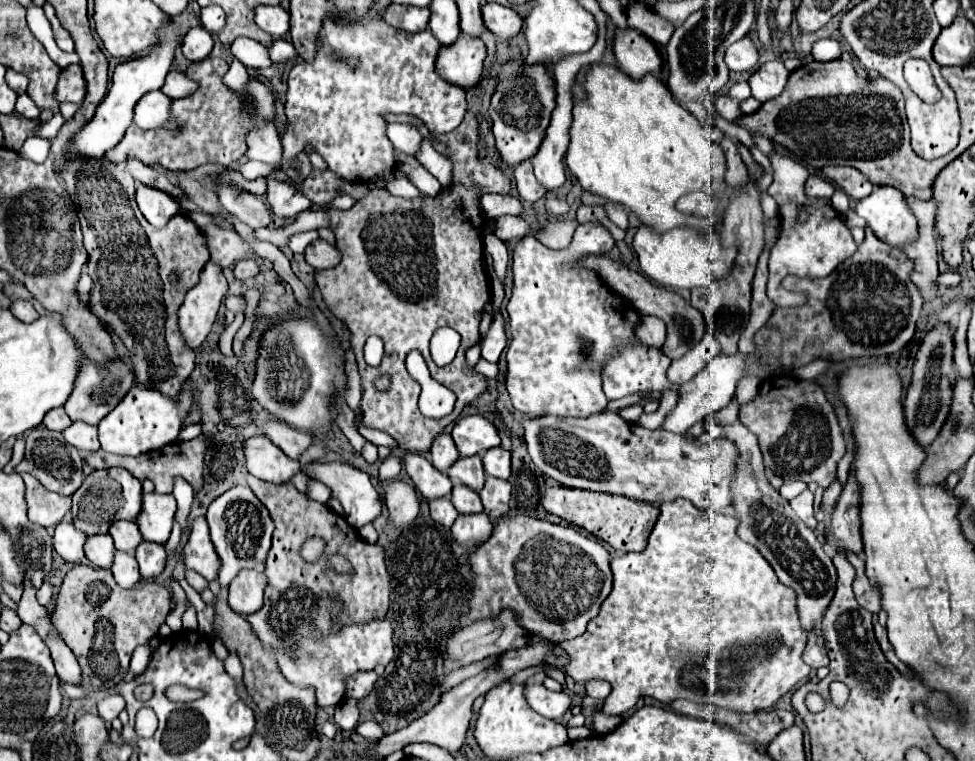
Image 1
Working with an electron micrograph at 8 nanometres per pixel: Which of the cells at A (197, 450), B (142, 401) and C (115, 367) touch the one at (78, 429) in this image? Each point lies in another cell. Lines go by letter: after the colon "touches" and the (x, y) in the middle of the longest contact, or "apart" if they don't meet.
A: touches (91, 451)
B: touches (97, 438)
C: touches (86, 423)

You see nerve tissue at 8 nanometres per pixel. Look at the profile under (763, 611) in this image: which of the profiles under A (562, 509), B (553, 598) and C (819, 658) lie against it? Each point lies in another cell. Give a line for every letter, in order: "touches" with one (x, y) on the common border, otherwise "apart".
A: touches (647, 538)
B: touches (600, 605)
C: touches (802, 655)

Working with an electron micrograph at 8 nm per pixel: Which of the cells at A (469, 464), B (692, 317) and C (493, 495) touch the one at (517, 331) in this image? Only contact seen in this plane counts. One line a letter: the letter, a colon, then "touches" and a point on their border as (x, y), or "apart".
A: apart
B: touches (624, 297)
C: apart

